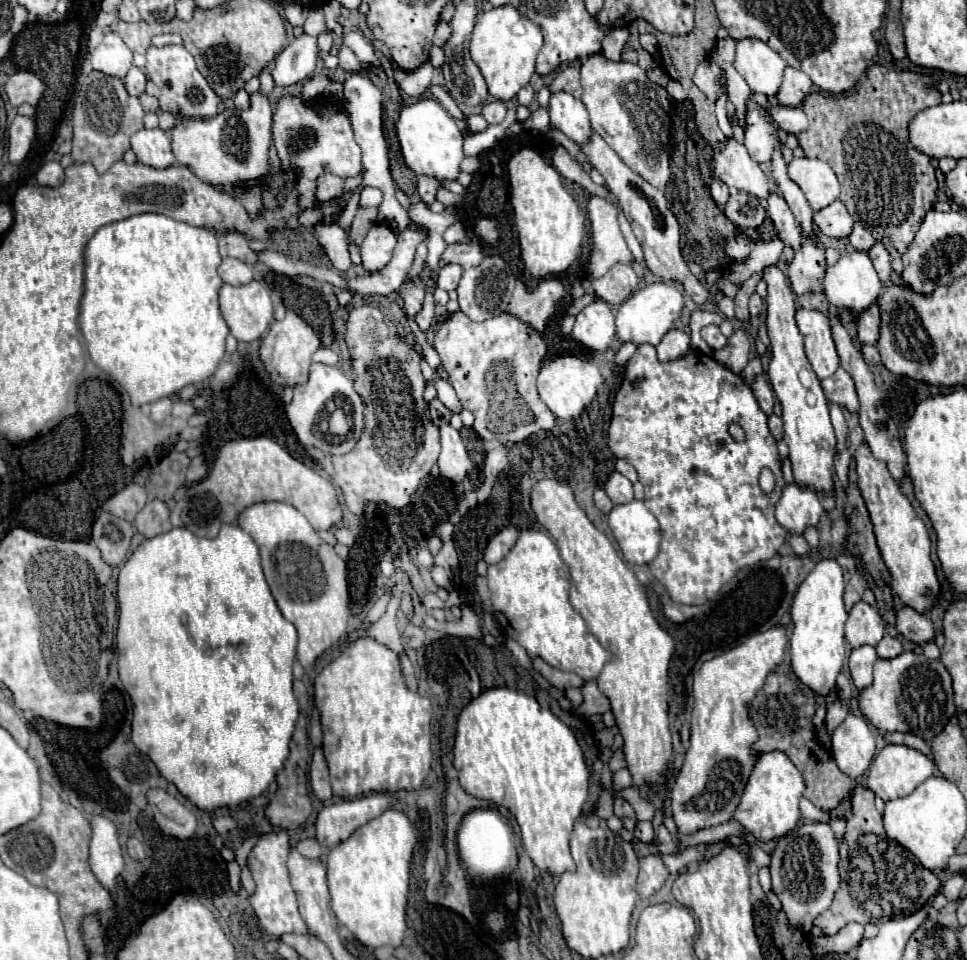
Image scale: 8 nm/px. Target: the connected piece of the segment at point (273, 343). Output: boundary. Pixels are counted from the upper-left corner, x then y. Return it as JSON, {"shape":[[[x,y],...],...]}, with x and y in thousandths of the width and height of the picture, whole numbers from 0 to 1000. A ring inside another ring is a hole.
{"shape":[[[297,323],[297,329],[291,335],[282,335],[280,344],[272,350],[268,373],[274,379],[274,385],[278,388],[282,398],[303,404],[307,400],[315,400],[322,381],[322,371],[328,363],[332,363],[330,350],[322,344],[322,340],[311,329],[307,329],[303,323]]]}

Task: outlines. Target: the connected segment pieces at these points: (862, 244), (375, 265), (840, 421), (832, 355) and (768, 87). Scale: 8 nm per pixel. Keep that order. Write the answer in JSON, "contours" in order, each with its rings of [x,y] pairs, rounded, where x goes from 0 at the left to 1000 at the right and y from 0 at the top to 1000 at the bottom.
{"contours":[[[[888,231],[882,235],[882,242],[878,244],[878,252],[886,258],[886,260],[899,260],[905,254],[905,248],[899,240],[895,240]]],[[[386,233],[382,244],[377,246],[377,252],[373,256],[373,269],[375,269],[375,279],[382,283],[394,281],[406,265],[408,258],[408,242],[398,235],[398,233]]],[[[857,419],[857,429],[859,429],[859,440],[863,446],[863,454],[866,454],[866,471],[874,469],[874,454],[876,454],[876,442],[872,435],[872,427],[868,421]]],[[[824,323],[824,340],[832,352],[832,369],[847,396],[857,394],[868,383],[857,329],[847,323]]],[[[764,42],[760,52],[760,73],[772,83],[779,96],[789,96],[795,102],[804,98],[810,85],[812,63],[787,42]]]]}

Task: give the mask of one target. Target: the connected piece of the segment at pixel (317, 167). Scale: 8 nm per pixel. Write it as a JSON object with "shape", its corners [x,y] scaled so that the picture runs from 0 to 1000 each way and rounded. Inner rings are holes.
{"shape":[[[309,100],[289,104],[282,119],[282,146],[291,165],[291,175],[303,175],[309,179],[307,196],[311,200],[311,215],[315,217],[324,215],[326,192],[334,179],[342,179],[353,185],[369,183],[373,179],[373,154],[365,144],[361,121],[346,119],[342,123],[334,123],[326,113],[313,108]]]}

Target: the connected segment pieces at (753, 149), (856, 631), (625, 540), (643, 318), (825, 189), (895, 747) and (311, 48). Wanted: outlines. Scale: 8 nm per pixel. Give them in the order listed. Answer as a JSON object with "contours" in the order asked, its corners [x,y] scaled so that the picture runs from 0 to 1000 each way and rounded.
{"contours":[[[[781,113],[772,117],[772,131],[770,131],[770,152],[775,156],[775,163],[789,171],[795,169],[804,146],[801,142],[806,142],[806,135],[801,131],[801,127],[797,125],[797,119],[793,115]]],[[[886,627],[880,638],[878,646],[874,650],[874,665],[882,675],[890,673],[907,673],[913,665],[915,650],[907,635],[895,627]]],[[[663,521],[634,527],[630,550],[650,588],[671,588],[681,577],[681,544]]],[[[677,294],[673,298],[667,298],[665,302],[657,304],[653,310],[648,310],[640,323],[638,323],[638,352],[642,356],[655,356],[657,360],[673,358],[679,360],[684,352],[696,344],[698,335],[704,331],[708,321],[708,306],[704,298],[698,298],[698,294]]],[[[820,165],[814,179],[816,185],[830,198],[841,219],[849,219],[868,206],[868,190],[855,169],[845,165]]],[[[917,775],[901,794],[899,798],[899,808],[897,808],[897,819],[911,829],[913,833],[923,833],[930,829],[942,827],[950,817],[954,817],[959,810],[965,808],[967,796],[961,788],[954,783],[940,779],[940,777],[930,777],[930,775]]],[[[311,35],[295,48],[295,52],[282,65],[282,83],[286,90],[301,90],[313,85],[326,77],[330,48],[328,40]]]]}

